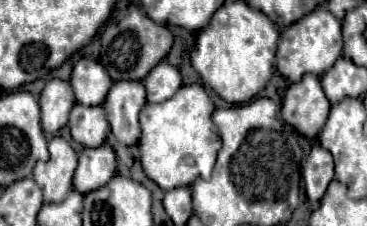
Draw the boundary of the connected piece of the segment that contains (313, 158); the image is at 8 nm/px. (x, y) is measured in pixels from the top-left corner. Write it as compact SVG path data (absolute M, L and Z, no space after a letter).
M314 145L304 163L302 177L306 183L306 195L308 195L310 203L316 205L322 199L322 195L326 193L330 181L334 179L334 163L332 163L330 151L326 151L320 145Z

